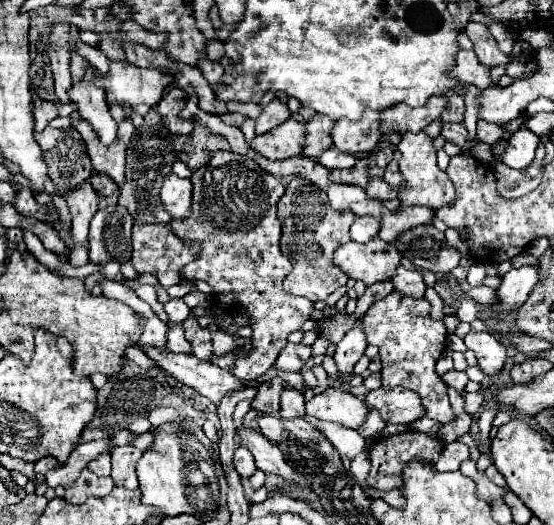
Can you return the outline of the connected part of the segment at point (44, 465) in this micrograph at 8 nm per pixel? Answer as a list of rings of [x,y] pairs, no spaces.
[[[47,456],[47,458],[41,458],[39,462],[35,462],[35,472],[37,472],[37,474],[35,474],[35,480],[37,480],[37,484],[39,484],[39,482],[45,482],[45,472],[51,470],[51,468],[57,468],[57,466],[59,466],[57,460],[53,460],[53,458],[49,458],[49,456]]]

